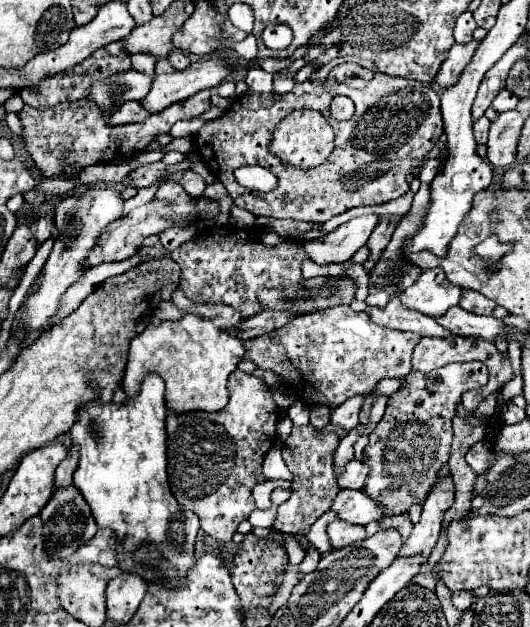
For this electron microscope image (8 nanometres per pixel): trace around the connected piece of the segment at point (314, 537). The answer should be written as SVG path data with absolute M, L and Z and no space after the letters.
M327 512L327 514L321 516L321 518L311 526L311 530L307 532L309 542L311 542L319 552L323 552L323 554L333 552L333 546L331 546L331 542L329 542L329 536L327 536L327 532L325 532L325 526L327 526L331 520L335 520L335 518L337 518L337 514Z

